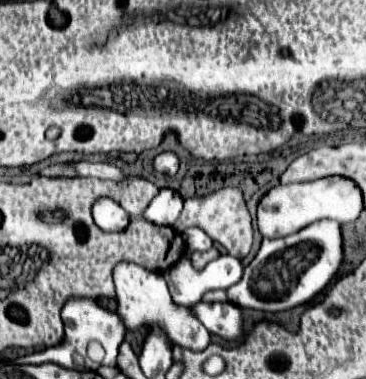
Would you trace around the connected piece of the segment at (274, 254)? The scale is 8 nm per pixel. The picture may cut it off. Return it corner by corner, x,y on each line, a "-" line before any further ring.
319,220
305,230
277,240
262,240
255,258
243,268
237,284
227,288
227,298
235,306
261,312
283,312
309,302
339,274
343,262
341,226
335,220

